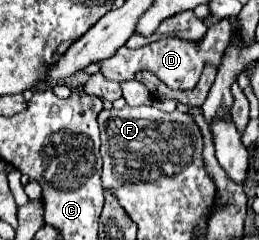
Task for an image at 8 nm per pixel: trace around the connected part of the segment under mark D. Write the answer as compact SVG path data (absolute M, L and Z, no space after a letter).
M222 19L216 25L210 25L206 37L198 43L182 41L182 39L176 39L176 37L166 37L166 39L160 39L156 43L150 43L150 45L134 49L134 51L128 49L128 47L120 47L114 57L100 63L102 75L110 81L120 83L120 81L134 79L134 75L138 71L150 71L160 81L164 81L170 89L188 91L188 89L194 89L194 86L198 83L198 77L200 77L200 71L204 69L204 63L212 63L214 67L220 65L222 53L224 53L228 43L230 43L230 23L226 19Z

